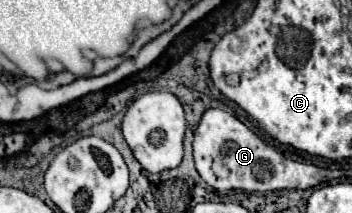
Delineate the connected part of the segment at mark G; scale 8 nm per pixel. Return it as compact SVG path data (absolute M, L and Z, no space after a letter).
M209 108L201 116L201 122L195 128L193 138L193 158L199 176L213 186L221 196L231 190L242 190L248 193L275 190L307 189L319 186L325 180L336 178L335 171L321 168L285 157L275 148L267 146L257 134L253 134L241 120L233 114L227 114L219 108Z

